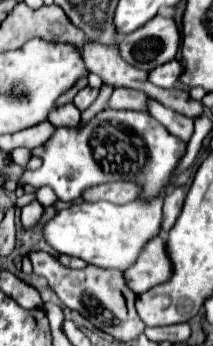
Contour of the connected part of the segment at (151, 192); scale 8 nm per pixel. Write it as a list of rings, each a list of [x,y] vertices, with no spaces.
[[[103,110],[85,128],[57,128],[51,140],[31,150],[33,156],[43,158],[43,166],[25,172],[19,186],[51,186],[59,200],[73,202],[89,186],[129,180],[141,184],[139,200],[151,200],[171,186],[173,170],[187,152],[187,144],[173,136],[163,124],[147,112],[131,110]]]

